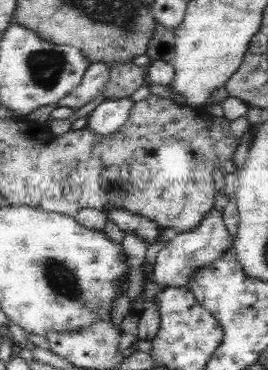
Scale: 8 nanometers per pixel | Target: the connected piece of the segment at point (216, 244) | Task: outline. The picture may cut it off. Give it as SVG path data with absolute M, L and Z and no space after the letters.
M215 209L203 217L201 224L185 233L174 234L165 247L157 254L153 268L153 281L160 287L187 287L191 276L206 267L228 251L231 234L224 223L222 214Z

